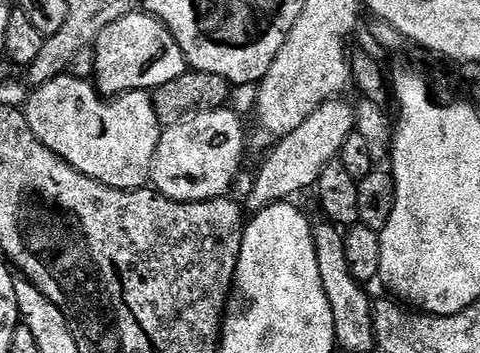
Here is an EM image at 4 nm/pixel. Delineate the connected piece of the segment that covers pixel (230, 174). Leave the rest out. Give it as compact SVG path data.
M231 108L186 118L160 133L157 152L151 161L150 185L156 194L174 202L208 202L211 198L230 195L231 185L243 166L246 146L243 122Z

